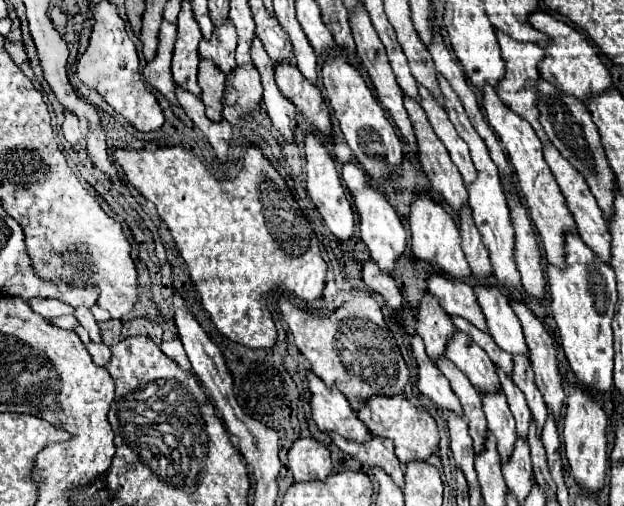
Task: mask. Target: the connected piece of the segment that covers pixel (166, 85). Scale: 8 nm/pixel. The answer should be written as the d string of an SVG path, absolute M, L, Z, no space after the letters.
M163 19L161 29L159 29L157 53L155 53L153 61L149 61L143 69L145 81L149 85L153 85L157 91L161 91L167 97L167 101L171 101L171 103L177 103L175 83L173 83L173 75L171 75L171 57L173 57L175 35L177 35L175 25Z

